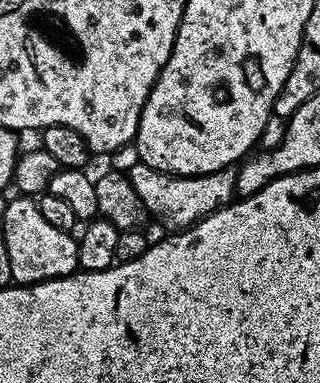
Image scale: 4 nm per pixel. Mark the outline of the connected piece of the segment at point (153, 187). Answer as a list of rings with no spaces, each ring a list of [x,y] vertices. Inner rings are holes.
[[[136,160],[134,164],[132,169],[126,170],[126,174],[129,183],[133,183],[133,191],[137,191],[137,197],[141,199],[146,216],[156,217],[159,221],[175,221],[174,228],[179,231],[198,225],[202,217],[230,205],[236,196],[234,168],[213,171],[205,175],[178,177],[172,173],[157,171],[141,160]]]

